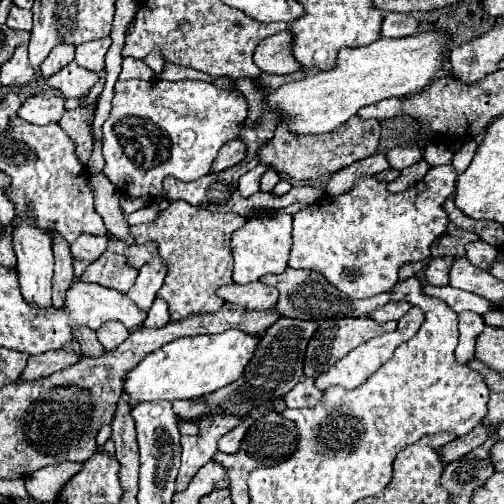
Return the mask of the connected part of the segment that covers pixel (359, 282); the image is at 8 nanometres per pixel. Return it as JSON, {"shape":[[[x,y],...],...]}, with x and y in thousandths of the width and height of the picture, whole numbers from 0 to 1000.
{"shape":[[[897,327],[857,331],[837,359],[802,383],[766,383],[766,363],[742,351],[718,355],[698,379],[671,391],[643,391],[583,427],[583,486],[571,530],[631,538],[655,565],[694,593],[726,593],[770,577],[790,558],[790,534],[802,522],[821,522],[853,510],[853,482],[889,450],[889,427],[877,415],[885,391],[905,375],[905,339]]]}

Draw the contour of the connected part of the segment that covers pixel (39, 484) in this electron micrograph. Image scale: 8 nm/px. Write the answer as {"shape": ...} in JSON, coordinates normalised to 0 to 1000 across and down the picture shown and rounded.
{"shape":[[[123,917],[95,923],[52,950],[52,970],[71,994],[107,994],[119,970],[167,925],[167,919]]]}

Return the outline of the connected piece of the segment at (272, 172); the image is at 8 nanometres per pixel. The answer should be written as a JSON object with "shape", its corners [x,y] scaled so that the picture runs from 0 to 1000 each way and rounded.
{"shape":[[[532,331],[532,339],[520,347],[516,375],[520,375],[520,379],[540,379],[540,375],[544,375],[544,367],[548,367],[552,359],[556,359],[556,351],[552,351],[548,335],[544,335],[544,331]]]}

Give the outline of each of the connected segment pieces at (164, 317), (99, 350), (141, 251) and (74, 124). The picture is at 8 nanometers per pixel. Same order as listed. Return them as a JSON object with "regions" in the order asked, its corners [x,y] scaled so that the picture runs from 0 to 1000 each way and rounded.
{"regions":[[[[310,593],[306,605],[302,605],[298,617],[294,617],[294,629],[290,629],[290,637],[286,637],[286,649],[317,653],[317,649],[325,649],[333,637],[337,637],[333,605],[329,605],[321,593]]],[[[159,649],[159,657],[151,657],[151,677],[159,681],[159,696],[167,708],[202,708],[210,700],[190,661],[175,657],[175,649]]],[[[286,482],[286,486],[258,486],[250,494],[250,514],[254,514],[254,526],[266,530],[266,534],[278,534],[282,526],[298,522],[310,506],[313,506],[313,494],[310,494],[310,482]]],[[[190,208],[159,212],[133,218],[127,232],[119,236],[119,252],[127,252],[127,260],[135,260],[143,276],[151,276],[151,308],[167,327],[179,315],[185,298],[181,238],[188,220]]]]}

